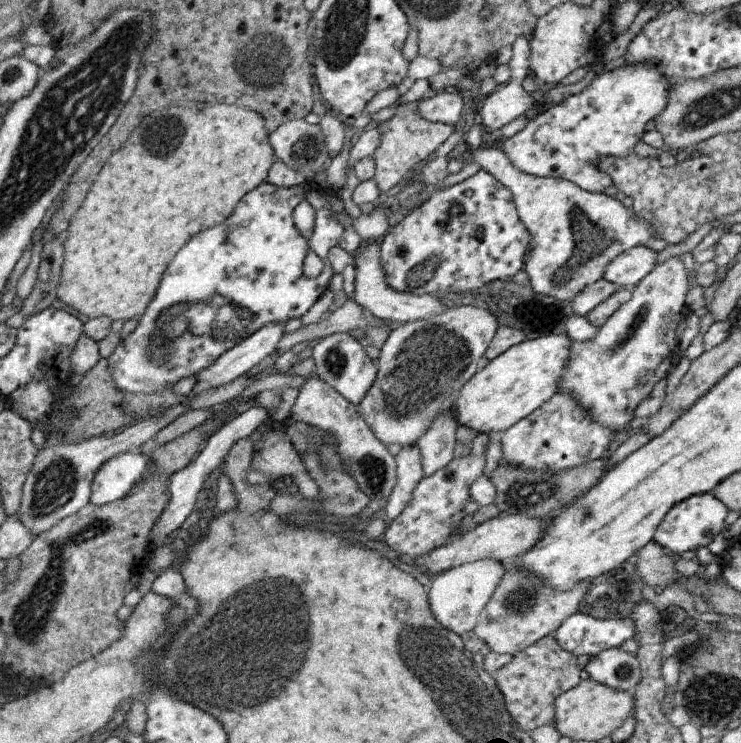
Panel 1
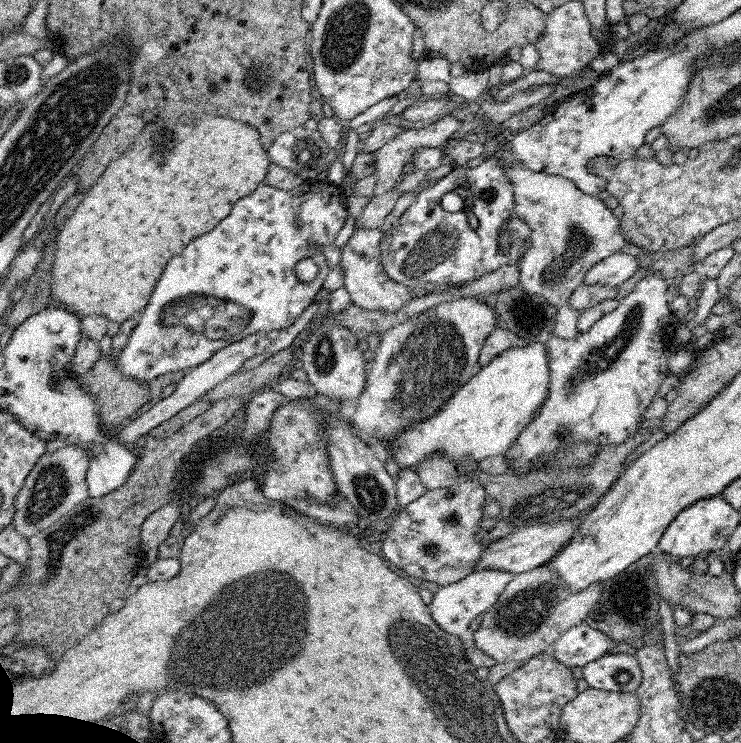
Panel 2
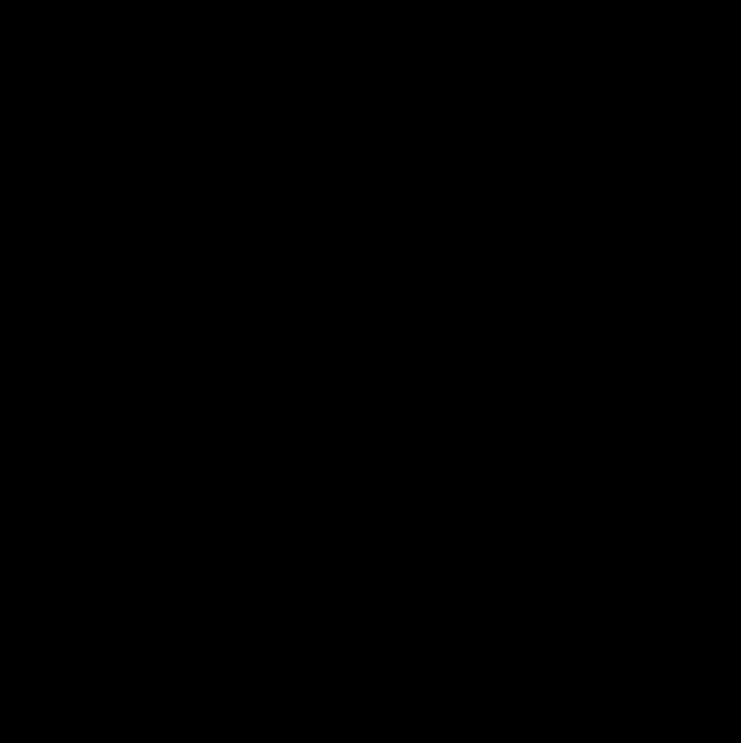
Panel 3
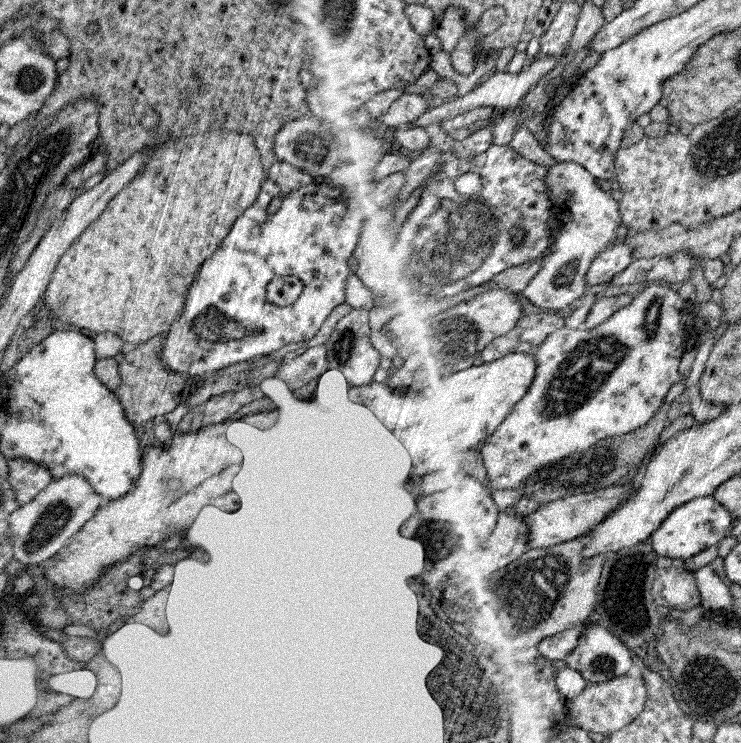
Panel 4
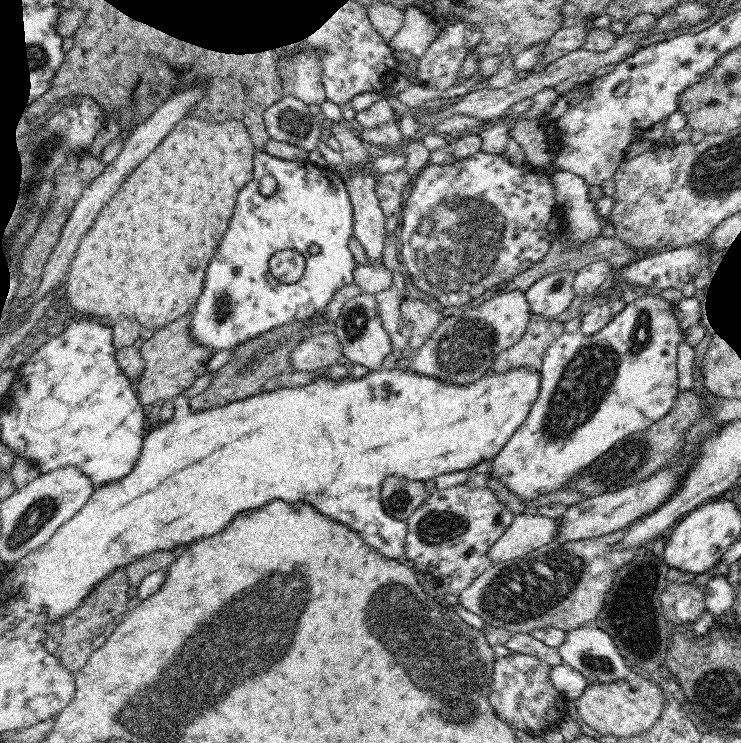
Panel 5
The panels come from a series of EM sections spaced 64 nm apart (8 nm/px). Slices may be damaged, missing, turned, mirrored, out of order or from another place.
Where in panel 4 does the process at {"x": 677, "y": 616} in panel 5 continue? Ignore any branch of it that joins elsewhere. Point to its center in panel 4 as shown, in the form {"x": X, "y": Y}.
{"x": 677, "y": 589}

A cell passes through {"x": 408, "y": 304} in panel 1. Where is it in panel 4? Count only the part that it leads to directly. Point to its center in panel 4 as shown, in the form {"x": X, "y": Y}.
{"x": 379, "y": 266}

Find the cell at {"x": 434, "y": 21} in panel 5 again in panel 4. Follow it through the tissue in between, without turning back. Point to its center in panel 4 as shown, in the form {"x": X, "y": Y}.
{"x": 450, "y": 27}

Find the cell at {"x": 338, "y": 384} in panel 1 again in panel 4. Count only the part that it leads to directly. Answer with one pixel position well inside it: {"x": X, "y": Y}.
{"x": 351, "y": 356}

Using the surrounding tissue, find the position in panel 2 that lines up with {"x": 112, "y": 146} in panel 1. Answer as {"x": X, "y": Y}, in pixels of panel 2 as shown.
{"x": 111, "y": 147}

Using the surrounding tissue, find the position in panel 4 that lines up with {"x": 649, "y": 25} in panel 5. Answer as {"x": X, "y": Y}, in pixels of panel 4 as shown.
{"x": 631, "y": 11}

